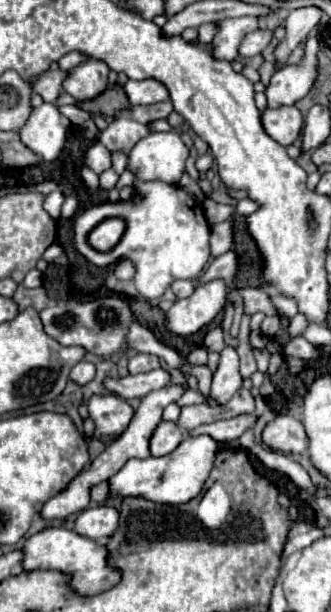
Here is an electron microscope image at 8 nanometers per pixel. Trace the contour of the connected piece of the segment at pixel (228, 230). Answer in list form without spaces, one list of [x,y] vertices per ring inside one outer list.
[[[232,221],[216,223],[212,227],[212,233],[210,233],[210,251],[212,251],[212,257],[218,257],[224,251],[228,251],[230,249],[230,243],[234,243]]]

